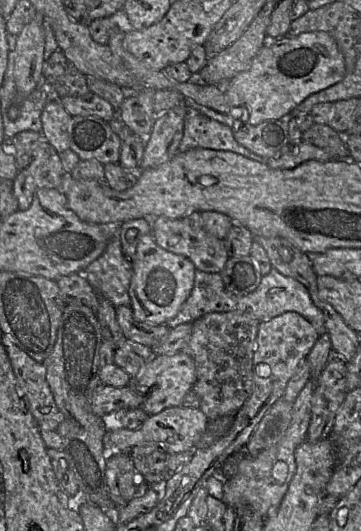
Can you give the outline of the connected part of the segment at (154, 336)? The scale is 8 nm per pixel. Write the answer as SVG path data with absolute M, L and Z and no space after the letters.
M115 307L116 319L126 339L143 344L148 347L156 347L169 333L166 325L153 326L138 321L130 307Z

